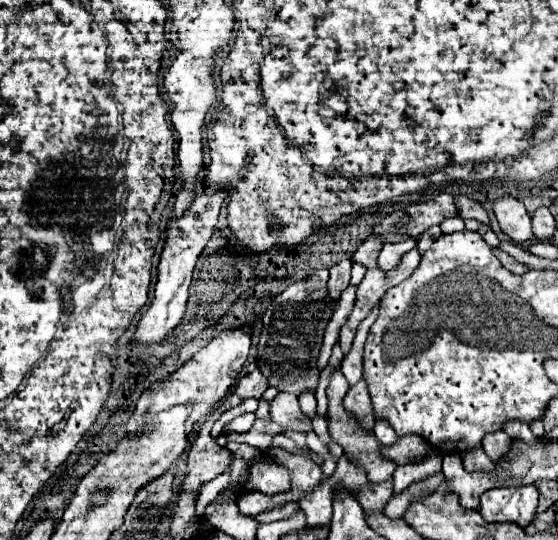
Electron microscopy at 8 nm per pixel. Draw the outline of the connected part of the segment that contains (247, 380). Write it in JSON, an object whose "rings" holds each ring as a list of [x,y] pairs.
{"rings":[[[254,369],[252,373],[244,375],[244,377],[238,381],[236,389],[228,395],[228,403],[230,403],[230,405],[238,405],[238,403],[242,403],[244,399],[250,399],[250,397],[260,399],[266,389],[268,389],[268,383],[264,381],[264,375],[260,375],[260,371]]]}

